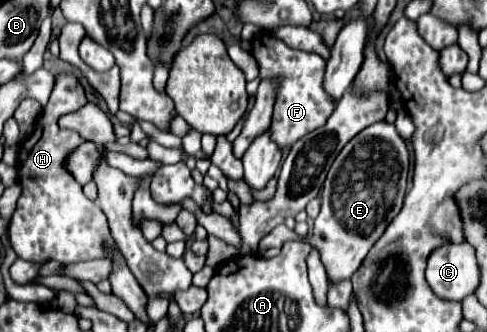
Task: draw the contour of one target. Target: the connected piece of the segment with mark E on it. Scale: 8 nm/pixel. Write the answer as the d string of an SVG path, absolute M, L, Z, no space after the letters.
M386 120L364 128L336 156L320 194L322 210L314 220L314 232L308 240L320 252L328 280L340 282L360 268L378 236L402 210L408 170L410 152L406 140Z

